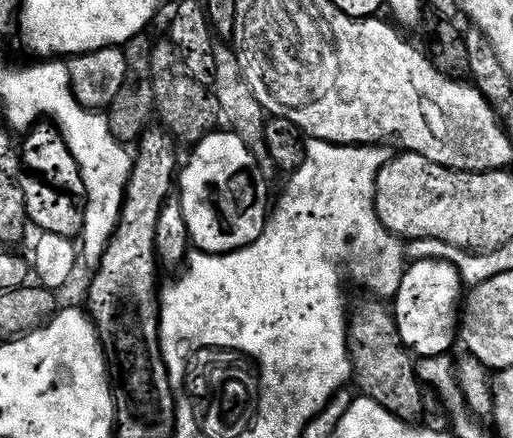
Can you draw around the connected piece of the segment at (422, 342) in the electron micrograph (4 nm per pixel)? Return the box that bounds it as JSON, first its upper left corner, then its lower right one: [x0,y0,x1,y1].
[393,260,464,359]

